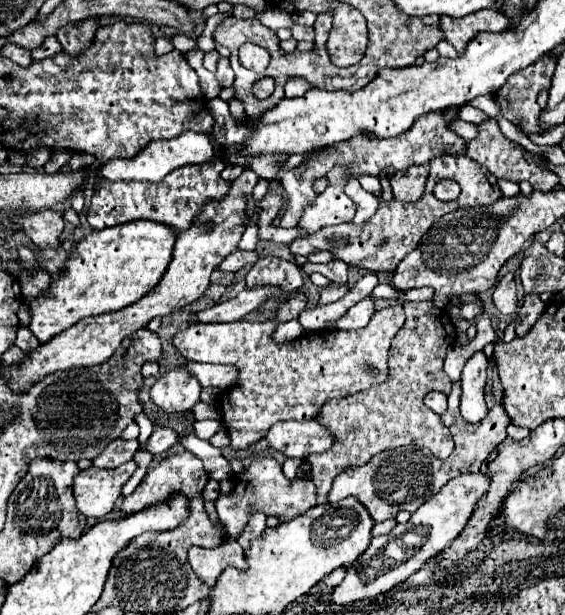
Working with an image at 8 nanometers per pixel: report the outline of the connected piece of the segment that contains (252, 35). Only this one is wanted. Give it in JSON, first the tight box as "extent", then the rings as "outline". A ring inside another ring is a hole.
{"extent":[214,16,278,98],"outline":[[[228,16],[220,26],[214,30],[214,40],[230,50],[230,66],[236,74],[234,90],[238,98],[238,48],[244,42],[258,44],[262,48],[278,48],[278,38],[274,32],[268,32],[266,26],[262,26],[258,20],[240,20],[234,16]]]}

